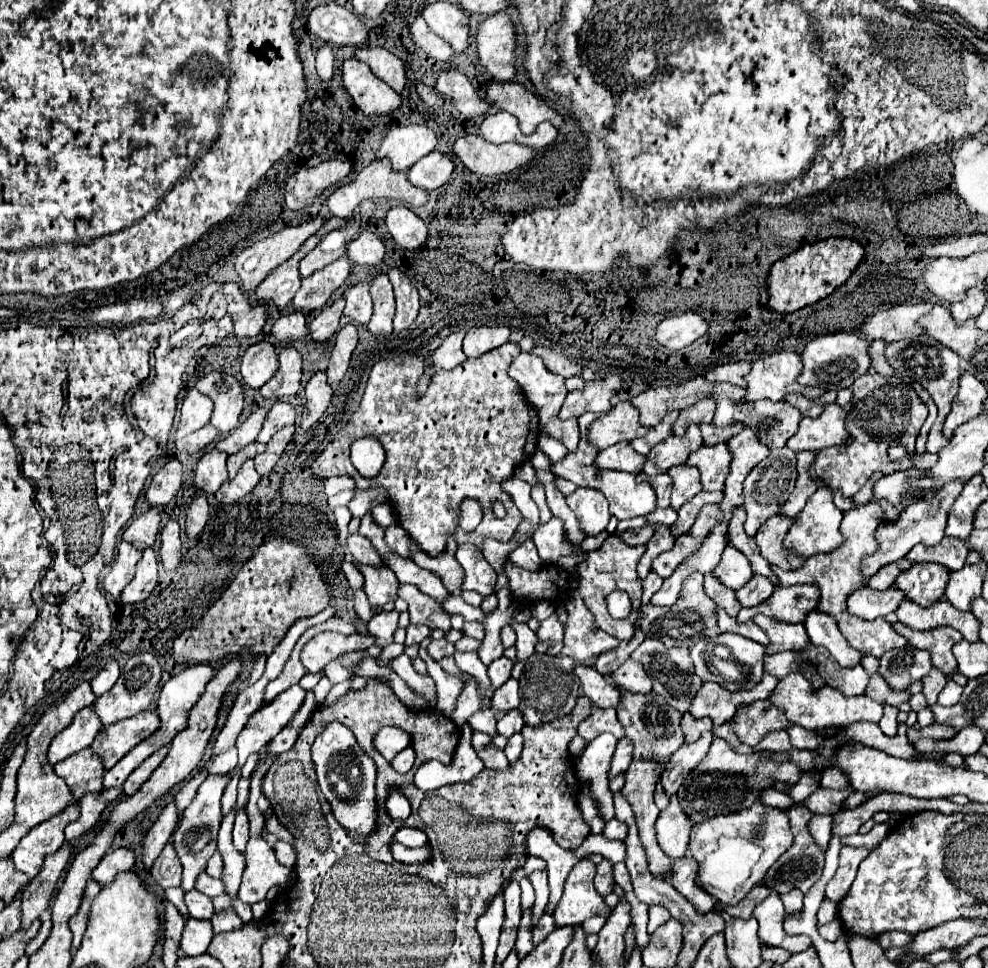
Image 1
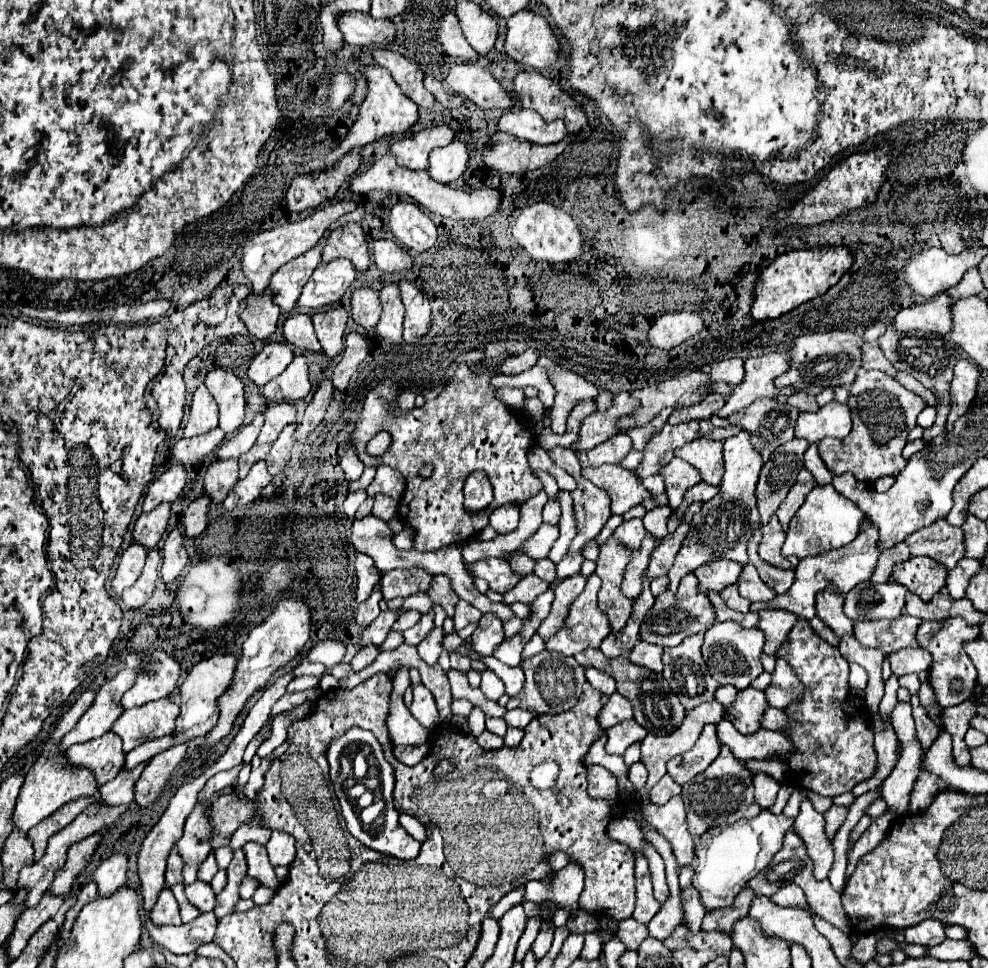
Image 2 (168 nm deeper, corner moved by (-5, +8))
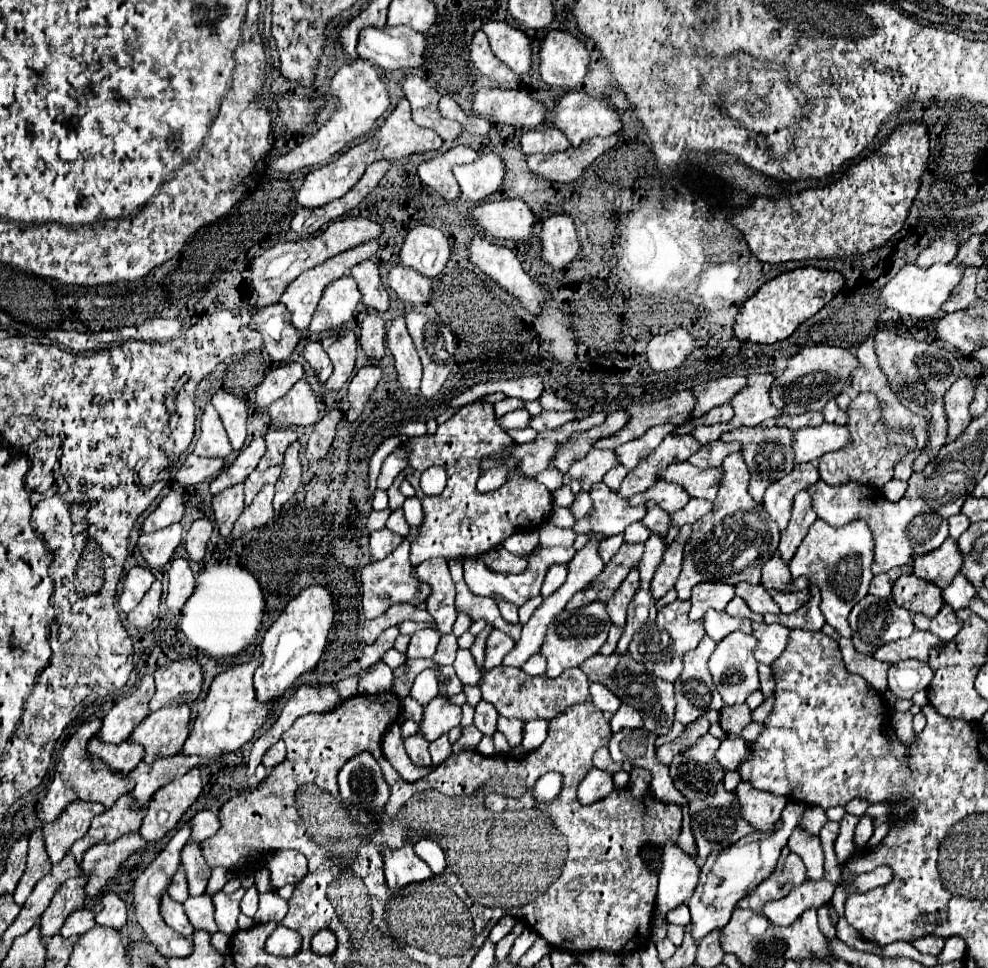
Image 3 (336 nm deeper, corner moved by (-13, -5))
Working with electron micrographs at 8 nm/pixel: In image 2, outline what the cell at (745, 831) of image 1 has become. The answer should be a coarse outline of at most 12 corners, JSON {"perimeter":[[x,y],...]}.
{"perimeter":[[763,809],[695,841],[693,887],[711,911],[783,847],[793,819]]}

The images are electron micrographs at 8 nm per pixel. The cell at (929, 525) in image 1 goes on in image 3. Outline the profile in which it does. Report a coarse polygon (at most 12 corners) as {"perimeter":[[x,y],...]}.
{"perimeter":[[811,586],[811,602],[793,614],[765,614],[765,624],[783,624],[791,630],[821,630],[819,588]]}

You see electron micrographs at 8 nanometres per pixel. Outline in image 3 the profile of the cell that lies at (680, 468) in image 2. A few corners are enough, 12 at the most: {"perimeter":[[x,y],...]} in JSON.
{"perimeter":[[655,482],[627,500],[631,506],[655,502],[669,514],[681,510],[689,496],[671,482]]}

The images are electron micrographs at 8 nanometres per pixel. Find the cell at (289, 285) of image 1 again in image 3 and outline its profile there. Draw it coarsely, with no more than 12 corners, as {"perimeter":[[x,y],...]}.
{"perimeter":[[377,242],[329,258],[289,284],[281,302],[307,332],[323,290],[373,258]]}

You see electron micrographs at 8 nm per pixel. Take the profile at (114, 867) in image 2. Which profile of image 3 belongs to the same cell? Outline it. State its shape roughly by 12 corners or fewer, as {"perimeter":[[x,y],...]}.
{"perimeter":[[103,894],[95,924],[121,930],[127,906],[117,894]]}

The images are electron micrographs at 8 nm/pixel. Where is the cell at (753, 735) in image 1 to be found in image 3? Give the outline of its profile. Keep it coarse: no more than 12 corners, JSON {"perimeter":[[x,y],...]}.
{"perimeter":[[747,704],[723,706],[719,724],[727,736],[739,736],[751,722]]}

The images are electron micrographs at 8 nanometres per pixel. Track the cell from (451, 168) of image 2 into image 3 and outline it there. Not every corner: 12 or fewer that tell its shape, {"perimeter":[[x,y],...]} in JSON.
{"perimeter":[[481,154],[453,174],[463,196],[481,202],[501,188],[507,170]]}

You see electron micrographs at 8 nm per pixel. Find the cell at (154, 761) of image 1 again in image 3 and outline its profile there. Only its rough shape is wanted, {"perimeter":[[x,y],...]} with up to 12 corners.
{"perimeter":[[193,768],[155,792],[139,834],[161,840],[195,804],[201,776]]}

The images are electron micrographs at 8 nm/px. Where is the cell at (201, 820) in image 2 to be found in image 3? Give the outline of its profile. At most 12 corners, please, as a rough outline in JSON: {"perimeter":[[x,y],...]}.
{"perimeter":[[187,842],[181,866],[189,894],[205,894],[211,868],[197,842]]}

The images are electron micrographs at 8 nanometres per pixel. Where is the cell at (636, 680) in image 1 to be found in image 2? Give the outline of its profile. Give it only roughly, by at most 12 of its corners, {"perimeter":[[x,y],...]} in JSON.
{"perimeter":[[639,641],[629,661],[661,673],[661,645]]}

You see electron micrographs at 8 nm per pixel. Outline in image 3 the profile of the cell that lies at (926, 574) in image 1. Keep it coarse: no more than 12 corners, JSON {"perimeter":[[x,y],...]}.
{"perimeter":[[915,574],[893,584],[893,600],[913,614],[935,616],[941,590]]}

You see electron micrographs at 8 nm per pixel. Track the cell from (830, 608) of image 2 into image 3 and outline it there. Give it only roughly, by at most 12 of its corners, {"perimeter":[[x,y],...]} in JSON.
{"perimeter":[[817,520],[789,562],[821,590],[821,612],[851,638],[851,608],[873,578],[863,520]]}

